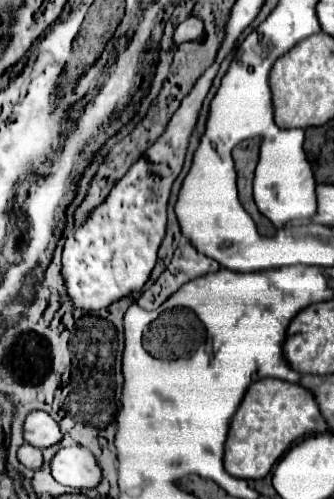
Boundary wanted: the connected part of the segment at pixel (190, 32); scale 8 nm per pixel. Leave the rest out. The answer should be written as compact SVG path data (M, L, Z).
M189 17L189 19L185 19L183 23L179 23L179 25L175 27L173 43L179 45L179 43L183 43L183 41L193 41L193 39L197 39L201 33L203 33L203 25L201 25L197 19Z

